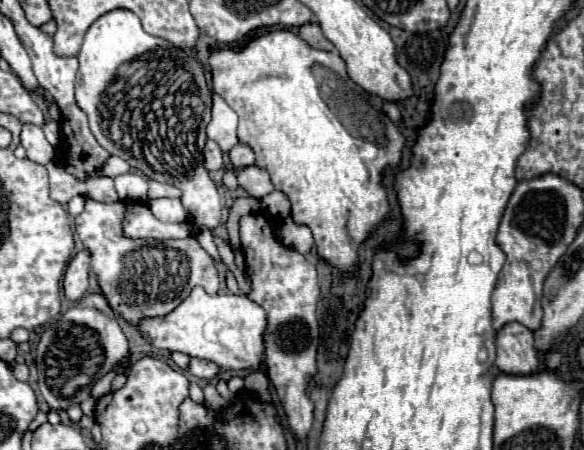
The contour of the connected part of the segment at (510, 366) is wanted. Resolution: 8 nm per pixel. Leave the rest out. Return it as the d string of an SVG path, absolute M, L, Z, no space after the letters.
M508 323L496 333L496 367L510 375L534 375L540 369L540 355L534 347L534 335L520 323Z

